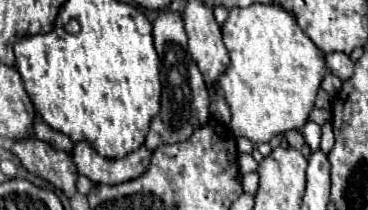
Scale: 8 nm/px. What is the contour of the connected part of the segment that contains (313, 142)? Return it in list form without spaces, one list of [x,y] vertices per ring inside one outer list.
[[[305,123],[303,129],[301,129],[301,135],[303,135],[307,145],[311,147],[311,151],[319,149],[319,137],[321,137],[321,127],[317,123]]]

